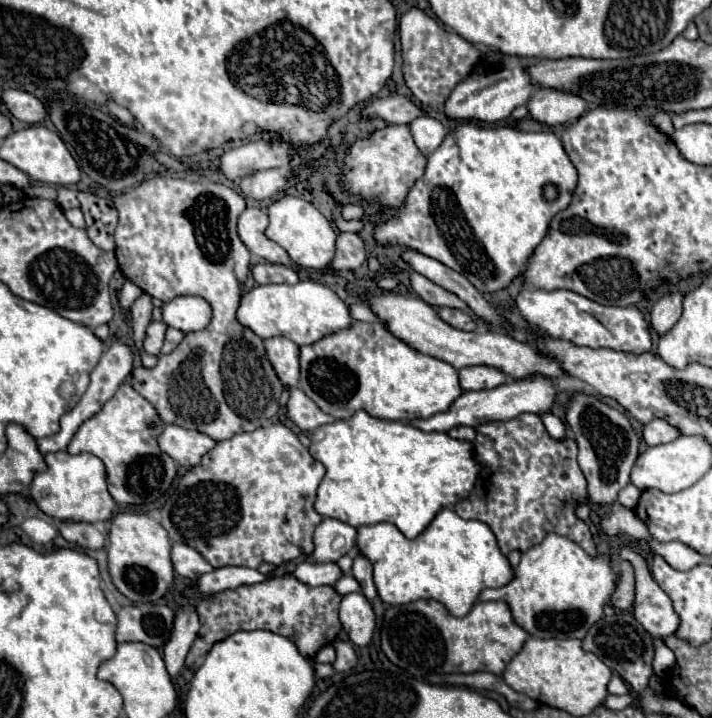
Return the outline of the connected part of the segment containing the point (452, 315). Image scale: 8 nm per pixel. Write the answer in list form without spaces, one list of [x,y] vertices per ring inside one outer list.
[[[441,307],[441,309],[437,311],[437,315],[439,315],[445,323],[453,325],[455,329],[461,329],[461,331],[475,331],[475,329],[477,329],[477,323],[475,323],[467,313],[463,313],[463,311],[459,311],[459,309]]]

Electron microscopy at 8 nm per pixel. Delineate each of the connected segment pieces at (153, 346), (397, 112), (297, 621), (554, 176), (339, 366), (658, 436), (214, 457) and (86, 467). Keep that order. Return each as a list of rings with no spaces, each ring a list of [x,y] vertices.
[[[151,321],[147,325],[147,333],[145,333],[145,339],[143,339],[143,351],[147,355],[161,355],[161,347],[163,347],[163,341],[165,341],[165,329],[167,325],[163,321]]]
[[[401,95],[375,99],[365,107],[363,113],[367,117],[375,115],[389,123],[411,123],[415,117],[423,115],[423,111],[417,105],[413,105],[407,97],[401,97]]]
[[[285,575],[285,577],[273,577],[263,583],[255,585],[241,585],[231,591],[223,591],[211,597],[201,599],[195,605],[195,611],[201,621],[201,629],[187,653],[185,665],[183,665],[183,675],[191,675],[211,649],[215,641],[225,639],[227,635],[235,631],[253,631],[253,629],[265,629],[271,633],[279,633],[287,639],[291,639],[299,653],[305,659],[313,659],[317,651],[323,645],[329,645],[337,639],[337,633],[341,631],[341,623],[337,617],[337,609],[341,603],[341,595],[335,593],[333,587],[323,585],[323,587],[309,587],[305,583],[299,583],[295,577]]]
[[[459,123],[439,149],[429,155],[423,177],[411,187],[397,215],[375,225],[373,239],[383,247],[403,245],[433,257],[467,277],[481,293],[495,293],[509,287],[523,273],[533,249],[545,237],[549,221],[569,205],[575,185],[577,171],[553,133],[523,133],[513,127],[493,129],[479,123]]]
[[[351,321],[349,327],[329,333],[323,339],[303,345],[299,349],[301,361],[301,379],[299,389],[323,411],[333,415],[335,419],[349,419],[357,411],[367,411],[371,417],[385,421],[409,421],[409,419],[425,419],[435,413],[447,411],[449,405],[463,393],[457,377],[457,369],[447,361],[437,357],[429,357],[425,353],[417,353],[417,349],[405,345],[399,337],[393,337],[389,329],[381,323],[363,323]]]
[[[655,419],[651,423],[645,425],[643,429],[643,441],[653,447],[653,445],[663,445],[663,443],[671,443],[673,439],[677,439],[677,429],[671,427],[667,421]]]
[[[273,423],[273,425],[267,425],[267,427],[261,427],[261,429],[255,429],[251,433],[239,433],[239,435],[233,435],[231,439],[227,441],[219,441],[203,459],[199,465],[195,465],[193,469],[189,469],[183,477],[179,477],[177,485],[175,485],[175,491],[171,493],[171,497],[167,499],[167,503],[163,505],[161,509],[161,525],[163,529],[167,531],[169,539],[173,543],[185,543],[193,549],[197,549],[205,561],[209,561],[213,567],[225,567],[225,565],[243,565],[243,567],[251,567],[251,569],[257,569],[261,563],[273,563],[273,565],[281,565],[285,561],[291,561],[291,559],[297,559],[301,555],[309,555],[313,551],[313,529],[323,521],[321,515],[315,513],[313,509],[313,501],[315,501],[315,493],[317,493],[317,487],[321,483],[325,475],[325,467],[315,461],[309,451],[299,443],[297,435],[293,431],[289,431],[283,423]]]
[[[57,451],[45,455],[45,465],[47,469],[35,473],[29,489],[29,497],[45,515],[73,523],[97,523],[111,519],[115,501],[107,491],[105,467],[95,455],[69,455],[67,451]]]

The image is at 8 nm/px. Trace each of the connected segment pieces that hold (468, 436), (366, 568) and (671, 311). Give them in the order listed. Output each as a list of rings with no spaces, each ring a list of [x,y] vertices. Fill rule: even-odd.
[[[455,427],[455,429],[449,431],[449,437],[473,443],[475,441],[475,429],[471,429],[471,427]]]
[[[357,555],[355,561],[353,561],[353,577],[361,585],[361,593],[369,601],[373,601],[377,597],[377,589],[375,589],[375,583],[373,583],[373,569],[371,569],[371,563],[363,555]]]
[[[679,293],[675,295],[667,295],[667,297],[661,297],[653,311],[651,311],[651,327],[655,329],[655,333],[659,337],[663,337],[681,317],[681,301],[683,297]]]

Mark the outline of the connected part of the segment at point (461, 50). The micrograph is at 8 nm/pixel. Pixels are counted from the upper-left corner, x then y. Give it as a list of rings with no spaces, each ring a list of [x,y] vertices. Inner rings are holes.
[[[411,7],[399,21],[401,35],[401,55],[403,55],[403,77],[405,85],[413,93],[413,97],[431,109],[439,109],[449,93],[473,71],[473,65],[481,61],[481,51],[467,43],[457,33],[445,29],[419,7]]]

